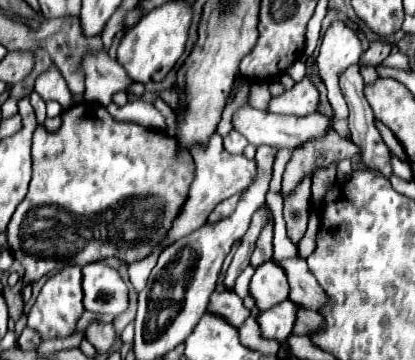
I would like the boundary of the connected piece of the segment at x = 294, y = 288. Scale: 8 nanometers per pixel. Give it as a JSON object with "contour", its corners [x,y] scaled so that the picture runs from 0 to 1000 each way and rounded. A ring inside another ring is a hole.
{"contour":[[[677,719],[663,731],[687,753],[696,786],[696,831],[764,864],[764,853],[778,847],[778,808],[769,808],[759,769],[749,769],[749,753],[740,753],[735,719]]]}

